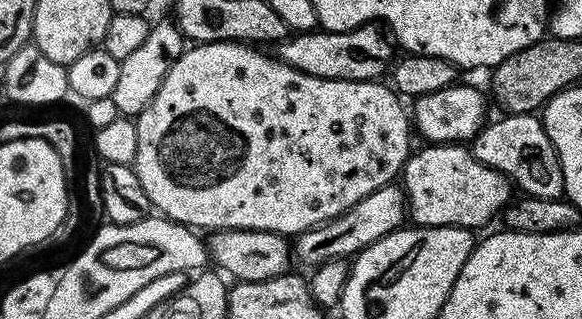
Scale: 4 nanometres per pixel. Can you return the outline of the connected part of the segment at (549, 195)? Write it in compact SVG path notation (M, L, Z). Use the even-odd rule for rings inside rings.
M526 114L502 115L499 121L491 120L482 126L478 136L472 142L472 152L480 163L500 171L515 186L522 188L521 192L527 197L539 197L545 201L557 201L564 193L564 175L560 167L560 159L544 131L541 120L537 116Z

